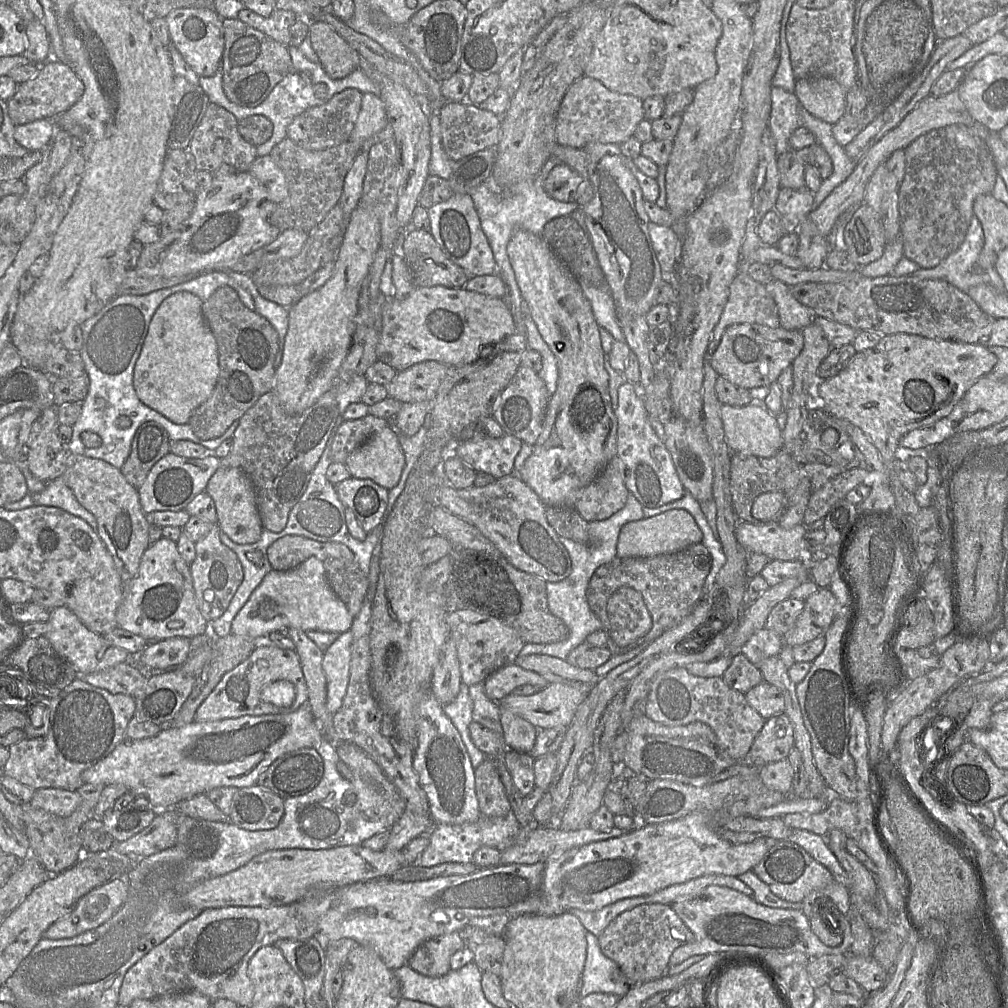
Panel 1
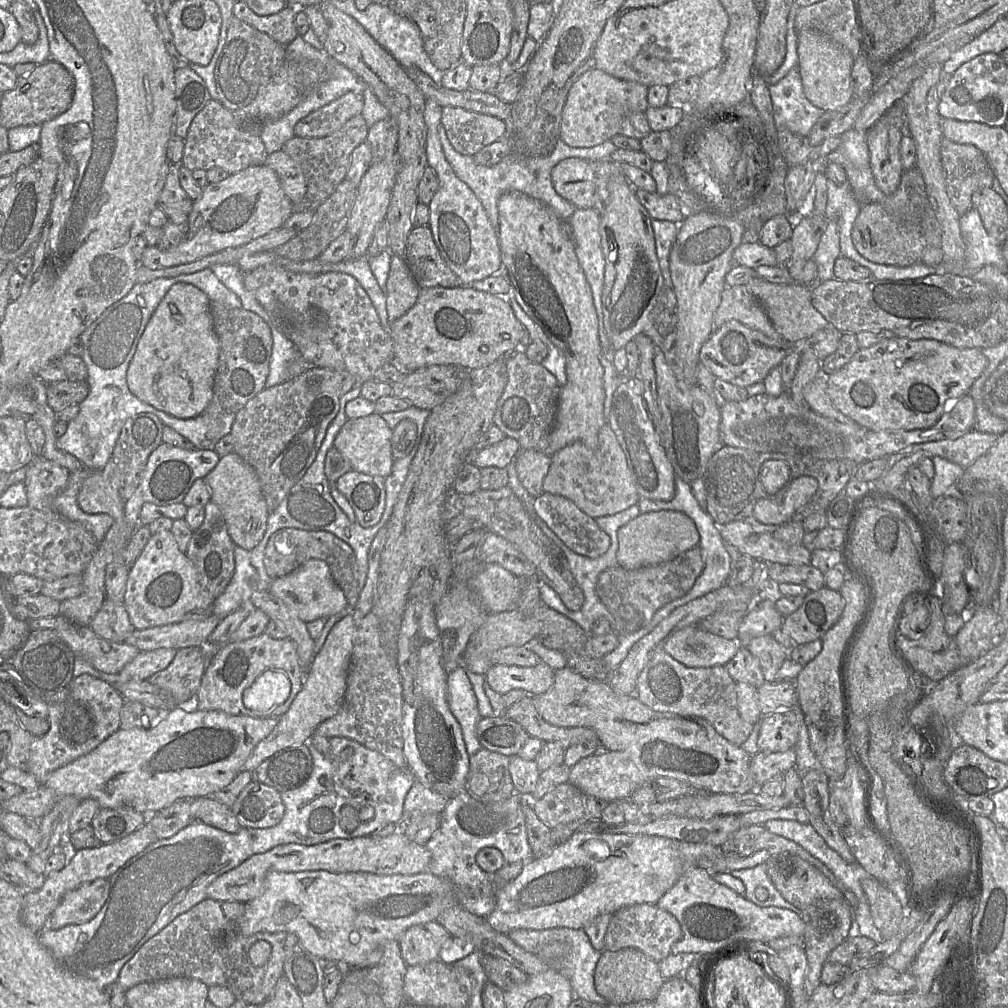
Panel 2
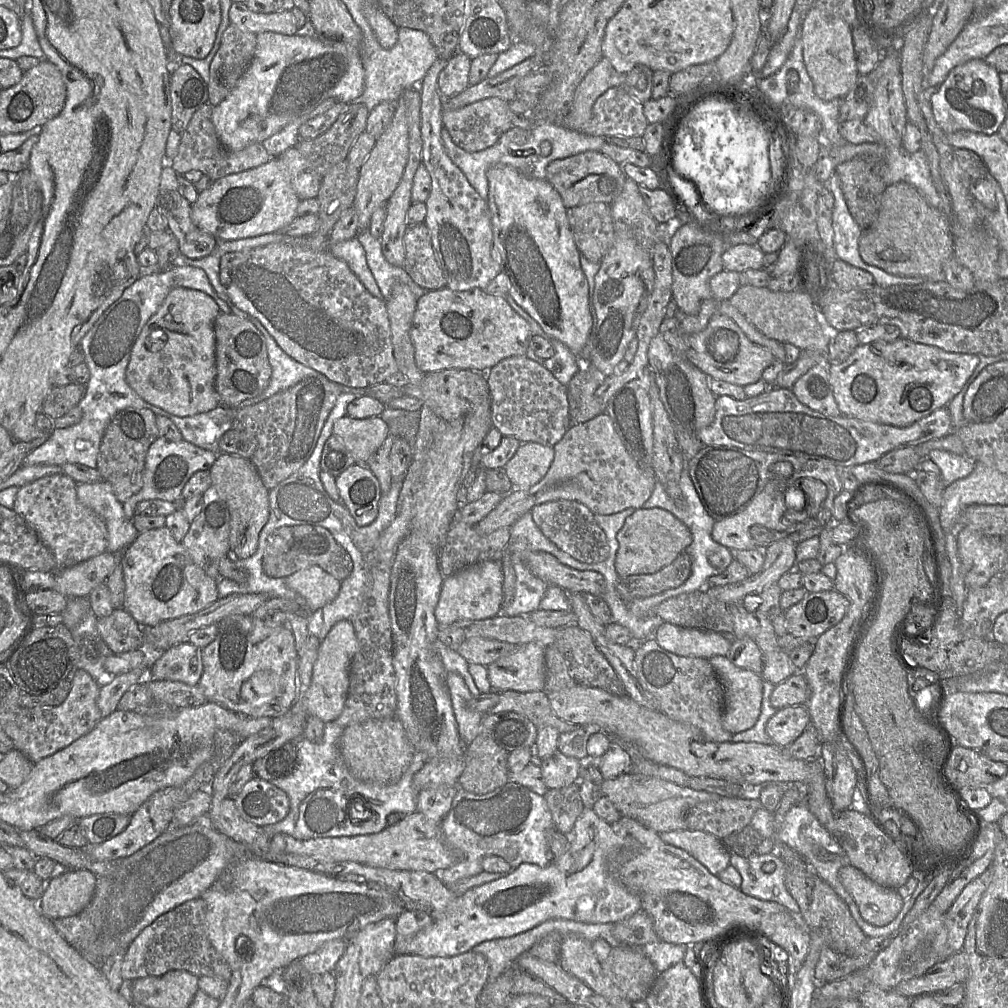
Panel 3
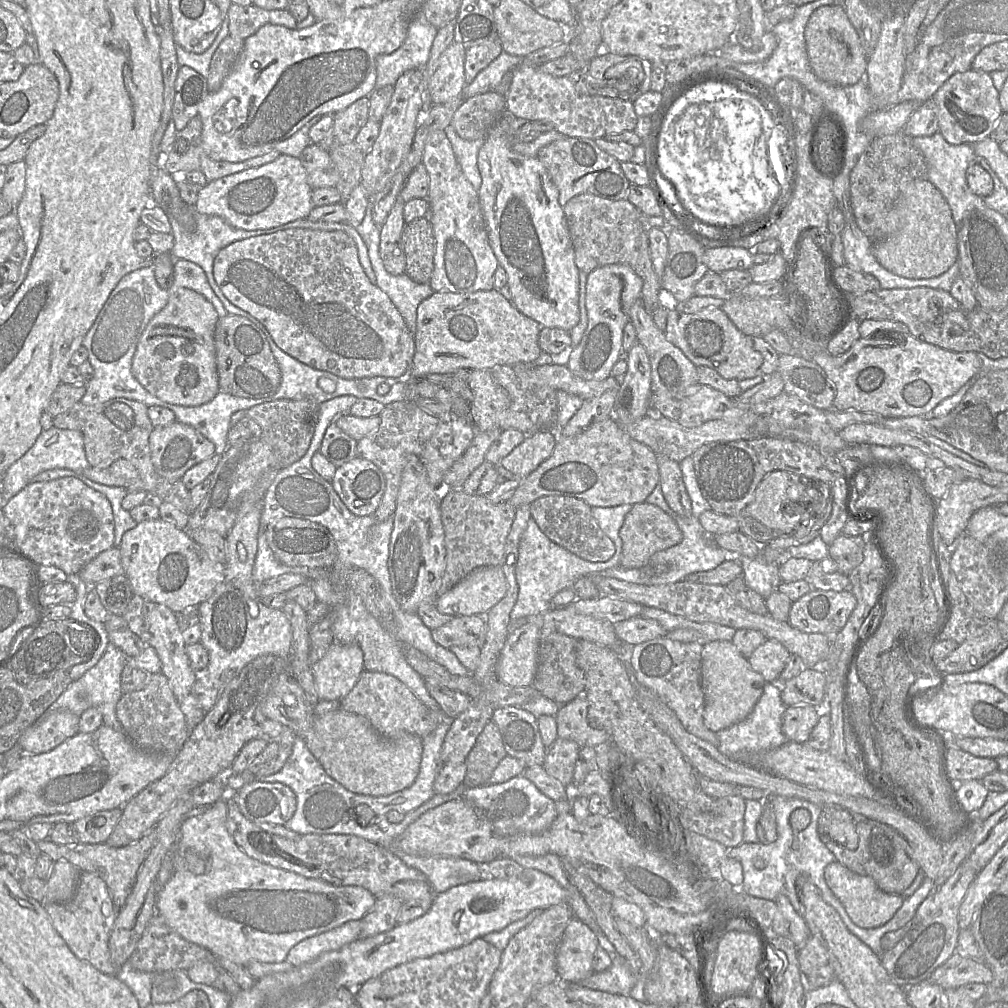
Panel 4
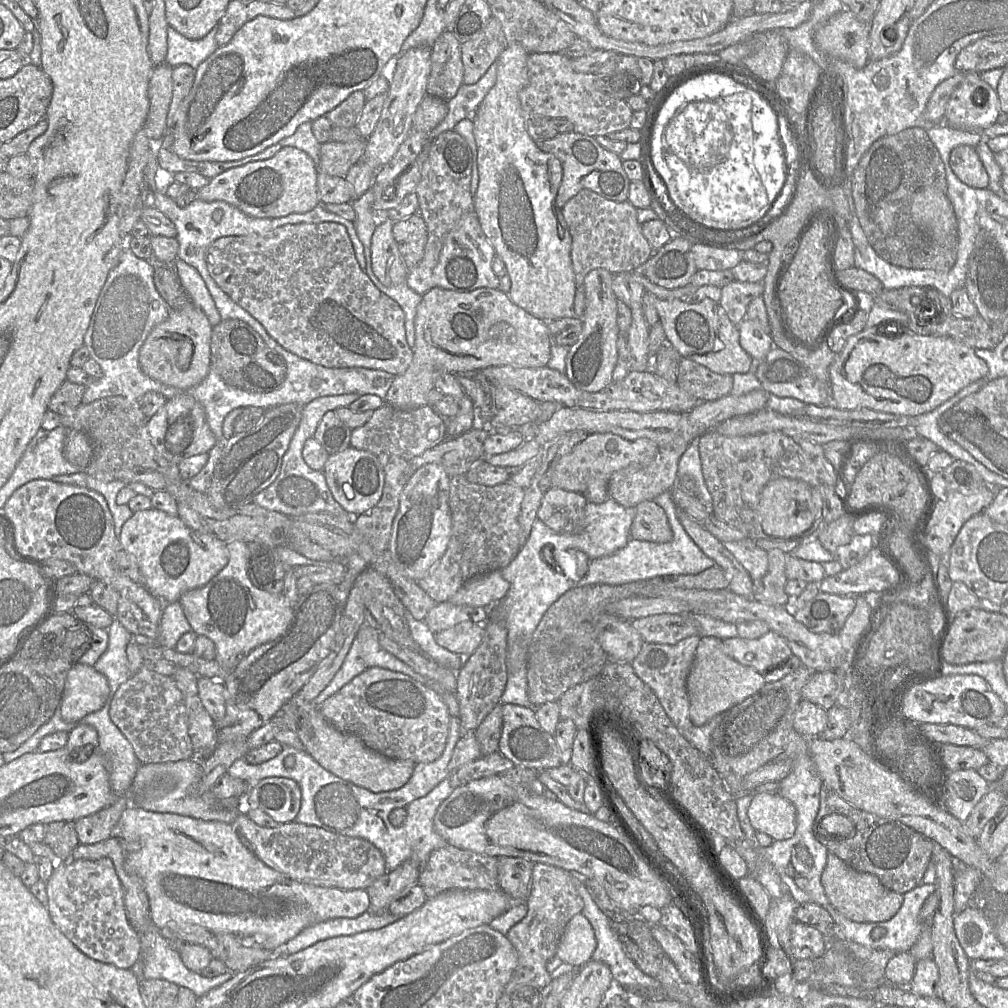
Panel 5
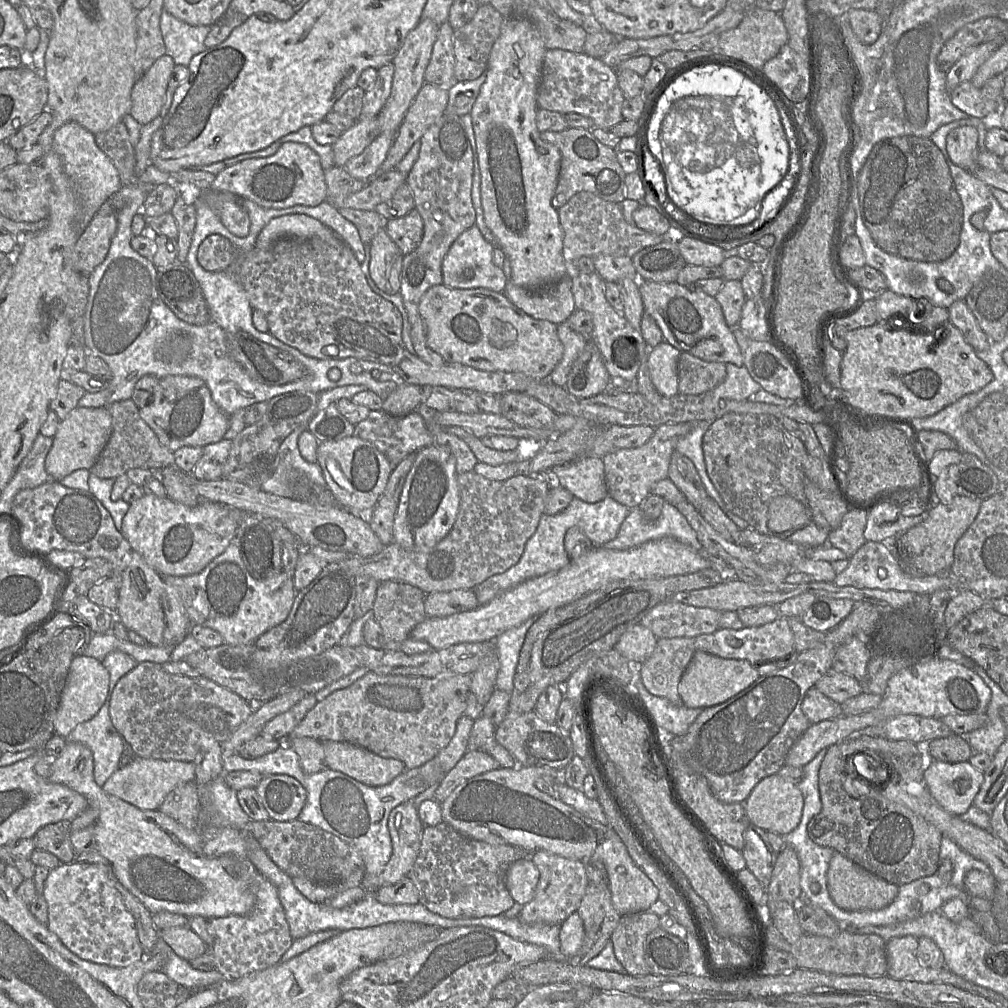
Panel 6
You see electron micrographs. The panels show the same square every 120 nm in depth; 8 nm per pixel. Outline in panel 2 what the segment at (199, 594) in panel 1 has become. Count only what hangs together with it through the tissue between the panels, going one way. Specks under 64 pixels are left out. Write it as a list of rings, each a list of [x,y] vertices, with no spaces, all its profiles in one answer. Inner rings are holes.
[[[212,501],[205,507],[205,518],[189,540],[186,555],[195,566],[201,587],[216,599],[232,580],[235,571],[234,546],[219,507]]]

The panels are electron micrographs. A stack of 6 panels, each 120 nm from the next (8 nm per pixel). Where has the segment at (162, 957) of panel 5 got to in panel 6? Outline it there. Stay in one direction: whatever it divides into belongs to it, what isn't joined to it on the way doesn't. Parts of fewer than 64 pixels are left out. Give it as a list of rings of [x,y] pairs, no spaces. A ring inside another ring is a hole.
[[[160,937],[151,953],[165,953],[162,971],[176,983],[192,990],[205,989],[224,980],[216,970],[204,972],[194,969],[189,961],[178,957],[173,949]]]

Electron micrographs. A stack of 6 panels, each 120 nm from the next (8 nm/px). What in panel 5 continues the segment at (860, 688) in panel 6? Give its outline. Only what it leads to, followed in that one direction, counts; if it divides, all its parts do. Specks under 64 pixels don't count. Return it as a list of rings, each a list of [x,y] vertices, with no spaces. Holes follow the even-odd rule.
[[[833,671],[814,673],[802,688],[802,699],[810,701],[825,710],[836,705],[837,678]]]

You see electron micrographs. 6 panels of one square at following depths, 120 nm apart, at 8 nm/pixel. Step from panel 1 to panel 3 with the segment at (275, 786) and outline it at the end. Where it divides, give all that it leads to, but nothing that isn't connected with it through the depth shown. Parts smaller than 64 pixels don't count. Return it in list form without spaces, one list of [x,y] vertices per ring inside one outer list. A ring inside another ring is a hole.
[[[287,742],[252,763],[252,778],[265,781],[289,776],[298,763],[296,742]]]

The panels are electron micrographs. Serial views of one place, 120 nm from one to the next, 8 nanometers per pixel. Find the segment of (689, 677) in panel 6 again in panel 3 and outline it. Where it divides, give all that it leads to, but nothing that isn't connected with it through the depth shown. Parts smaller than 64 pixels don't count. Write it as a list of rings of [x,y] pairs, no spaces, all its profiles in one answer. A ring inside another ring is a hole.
[[[713,656],[709,662],[725,690],[723,728],[733,735],[751,729],[761,712],[763,678],[735,666],[727,656]]]

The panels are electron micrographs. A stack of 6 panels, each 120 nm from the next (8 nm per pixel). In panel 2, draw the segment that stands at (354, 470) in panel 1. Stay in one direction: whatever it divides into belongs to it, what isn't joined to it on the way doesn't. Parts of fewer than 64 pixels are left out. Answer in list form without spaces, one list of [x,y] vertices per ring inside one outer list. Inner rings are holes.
[[[373,413],[356,419],[347,418],[335,437],[334,447],[349,461],[352,470],[385,479],[394,464],[391,448],[392,432],[379,414]]]

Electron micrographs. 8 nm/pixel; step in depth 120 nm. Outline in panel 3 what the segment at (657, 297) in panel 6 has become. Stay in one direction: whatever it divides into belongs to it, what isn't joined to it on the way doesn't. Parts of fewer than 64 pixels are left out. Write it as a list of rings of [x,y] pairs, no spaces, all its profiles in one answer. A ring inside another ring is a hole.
[[[721,313],[714,314],[706,328],[695,334],[683,333],[675,315],[664,318],[660,333],[676,353],[706,375],[742,387],[762,379],[763,371],[775,360],[775,356],[768,348],[749,340],[730,317]]]

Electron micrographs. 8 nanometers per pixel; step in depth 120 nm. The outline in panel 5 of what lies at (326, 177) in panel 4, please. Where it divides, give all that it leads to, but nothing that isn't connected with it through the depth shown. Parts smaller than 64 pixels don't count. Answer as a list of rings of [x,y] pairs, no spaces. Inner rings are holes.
[[[360,137],[350,142],[328,141],[320,145],[319,172],[343,177],[348,170],[362,160],[366,139]]]

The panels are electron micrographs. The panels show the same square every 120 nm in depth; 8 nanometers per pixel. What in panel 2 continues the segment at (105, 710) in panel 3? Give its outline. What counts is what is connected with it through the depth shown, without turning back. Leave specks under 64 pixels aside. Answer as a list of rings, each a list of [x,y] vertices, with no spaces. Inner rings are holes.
[[[174,648],[140,651],[116,674],[116,681],[124,683],[131,679],[147,680],[153,674],[165,669],[172,662],[175,654]]]

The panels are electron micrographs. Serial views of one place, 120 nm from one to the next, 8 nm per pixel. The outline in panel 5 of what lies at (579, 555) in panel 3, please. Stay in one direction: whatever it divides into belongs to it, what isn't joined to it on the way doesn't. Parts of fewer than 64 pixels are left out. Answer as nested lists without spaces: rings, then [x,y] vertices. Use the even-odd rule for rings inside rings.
[[[550,488],[544,494],[537,519],[559,534],[577,534],[584,528],[587,499],[582,493]]]

